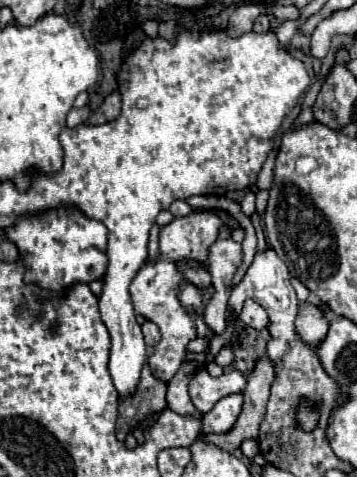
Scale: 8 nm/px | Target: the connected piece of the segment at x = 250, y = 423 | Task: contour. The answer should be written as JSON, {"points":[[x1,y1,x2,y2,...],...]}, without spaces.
{"points":[[258,360,250,374,248,386,244,390,244,406,242,412,226,434,206,434,204,440,208,444,218,446,224,452,234,452,248,438,258,436,258,426,266,412,266,400,270,396,270,384,274,382,274,368,270,360]]}

